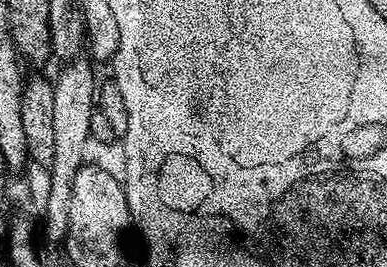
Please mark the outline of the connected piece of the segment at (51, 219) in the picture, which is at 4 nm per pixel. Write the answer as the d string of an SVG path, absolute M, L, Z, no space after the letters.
M72 59L57 77L54 77L54 159L49 168L50 199L46 206L46 233L56 243L63 242L67 234L70 195L74 185L74 175L85 164L82 150L91 137L91 115L96 104L98 77L92 74L93 62L86 59Z

